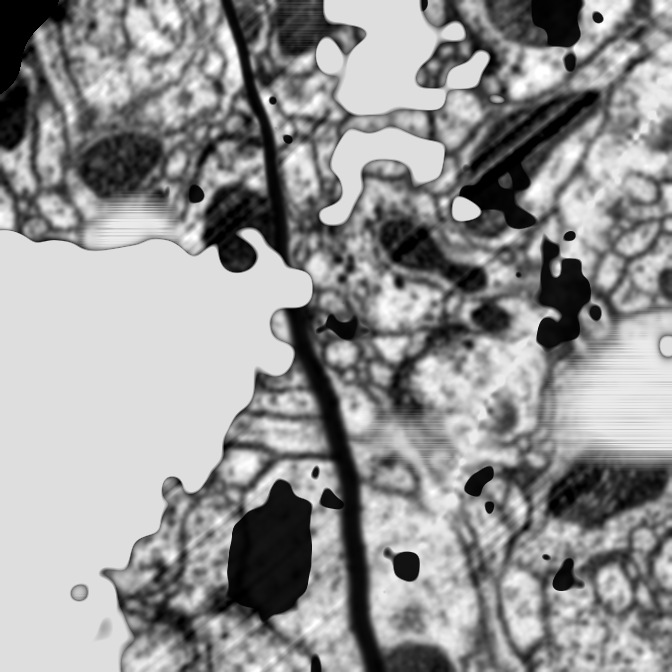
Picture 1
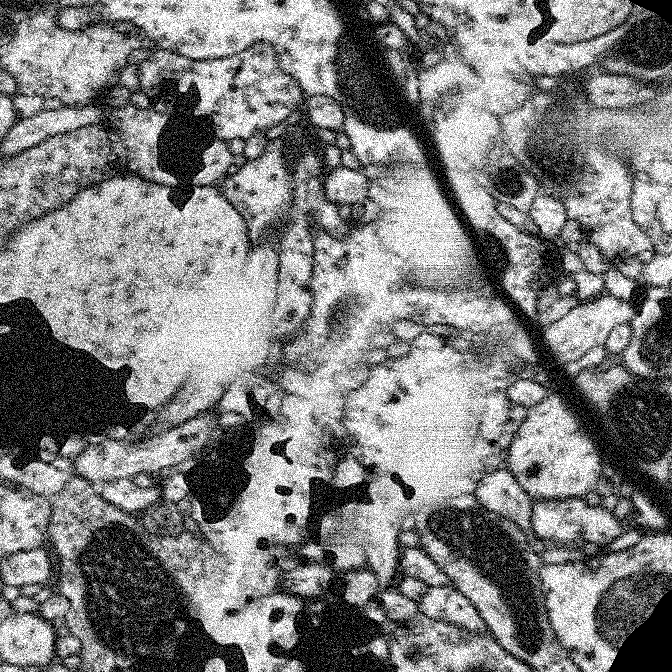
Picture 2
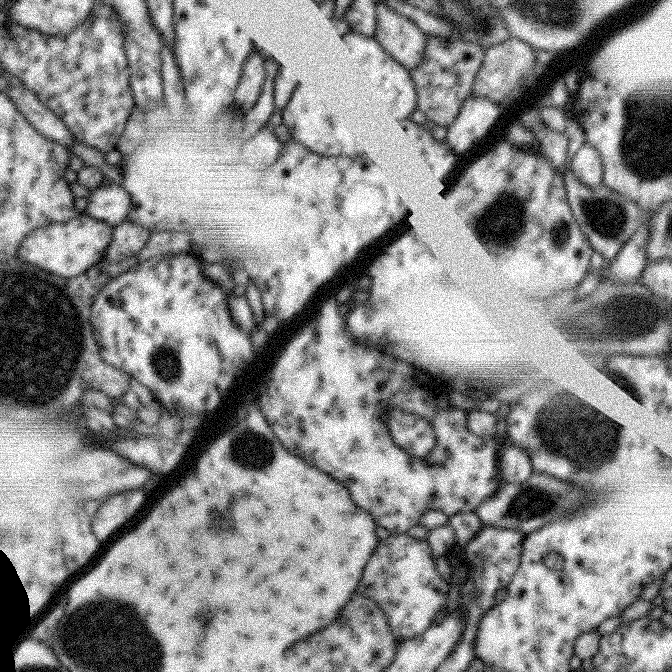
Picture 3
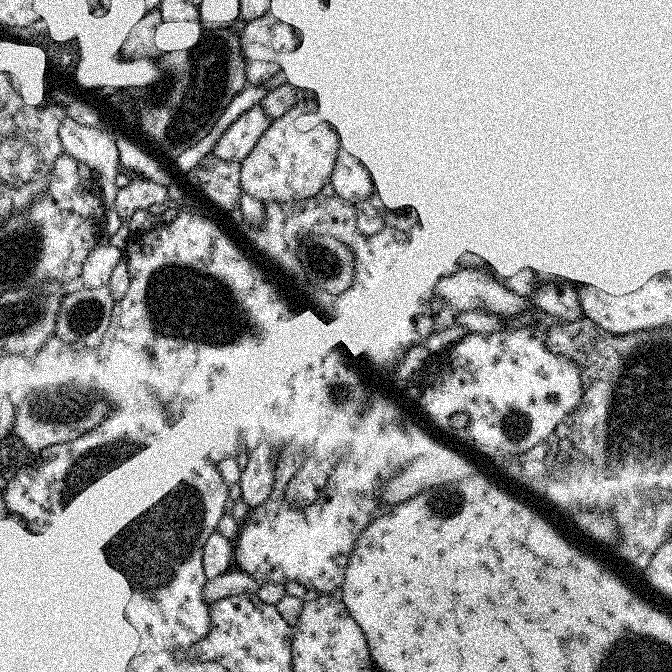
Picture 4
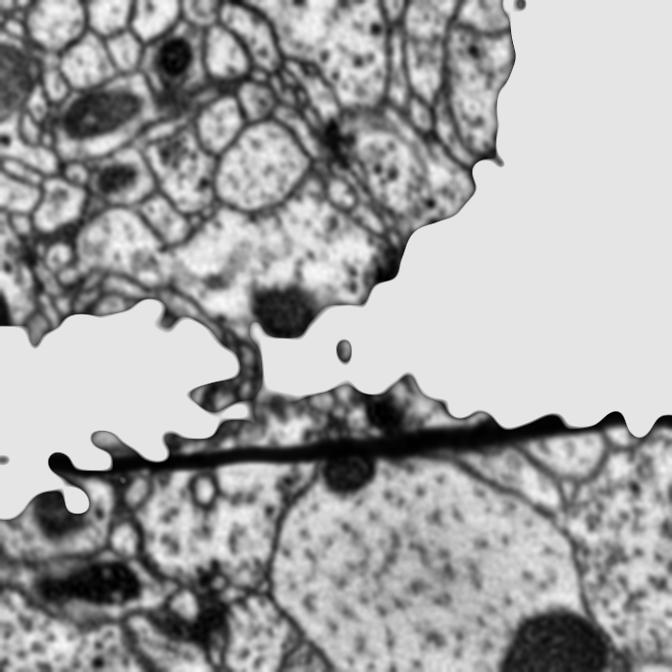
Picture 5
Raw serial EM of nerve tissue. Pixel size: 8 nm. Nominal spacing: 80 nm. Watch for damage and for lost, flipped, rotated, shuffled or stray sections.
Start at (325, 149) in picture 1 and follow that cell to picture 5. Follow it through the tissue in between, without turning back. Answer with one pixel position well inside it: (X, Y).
(183, 172)

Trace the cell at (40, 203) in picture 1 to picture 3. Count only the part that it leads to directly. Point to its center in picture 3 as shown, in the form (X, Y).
(665, 279)

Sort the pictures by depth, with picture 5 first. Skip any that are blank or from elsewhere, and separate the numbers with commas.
5, 3, 4, 2, 1

